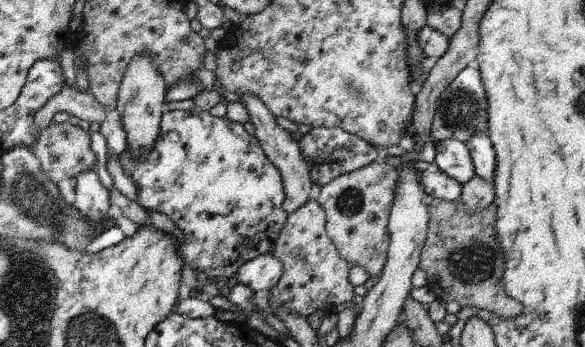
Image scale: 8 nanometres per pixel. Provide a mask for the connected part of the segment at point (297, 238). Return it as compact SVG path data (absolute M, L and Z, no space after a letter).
M315 196L287 215L272 254L283 263L281 279L269 290L269 307L275 315L281 307L287 307L295 315L309 317L318 310L338 313L338 305L352 303L357 293L349 282L353 267L337 251L326 232L326 215Z

